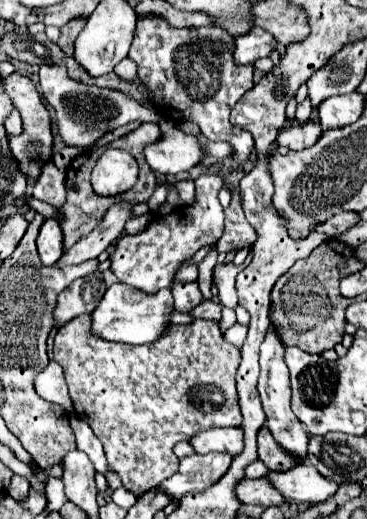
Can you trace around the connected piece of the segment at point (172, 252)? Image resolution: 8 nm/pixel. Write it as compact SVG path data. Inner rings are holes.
M201 174L199 178L195 178L195 188L197 188L195 204L181 206L167 216L153 218L147 224L147 228L135 236L123 234L115 244L115 252L109 254L111 270L119 282L139 288L143 292L171 288L177 312L191 312L205 300L199 286L171 286L177 270L187 260L191 260L201 246L215 244L223 232L223 208L217 200L219 190L223 188L223 178L219 174Z

